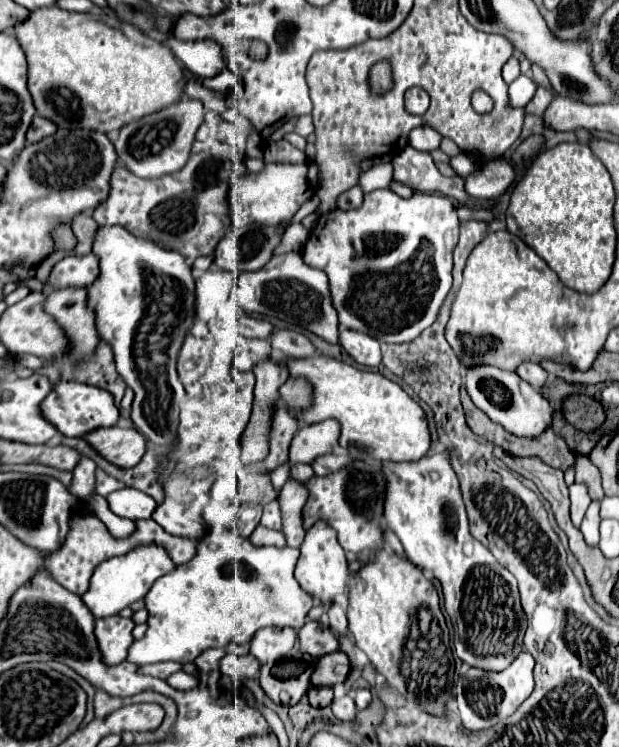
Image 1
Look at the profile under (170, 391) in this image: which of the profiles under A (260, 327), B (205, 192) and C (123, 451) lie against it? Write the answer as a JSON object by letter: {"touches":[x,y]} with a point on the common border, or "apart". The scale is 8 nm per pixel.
{"A":"apart","B":{"touches":[148,240]},"C":{"touches":[140,432]}}

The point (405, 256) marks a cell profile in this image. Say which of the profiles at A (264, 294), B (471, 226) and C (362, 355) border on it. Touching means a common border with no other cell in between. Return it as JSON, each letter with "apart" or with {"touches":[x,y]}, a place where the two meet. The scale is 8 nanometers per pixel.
{"A":{"touches":[328,286]},"B":{"touches":[452,260]},"C":{"touches":[361,332]}}

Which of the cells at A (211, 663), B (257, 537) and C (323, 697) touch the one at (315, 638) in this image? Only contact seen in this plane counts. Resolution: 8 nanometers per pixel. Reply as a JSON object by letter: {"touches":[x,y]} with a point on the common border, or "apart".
{"A":"apart","B":"apart","C":"apart"}

